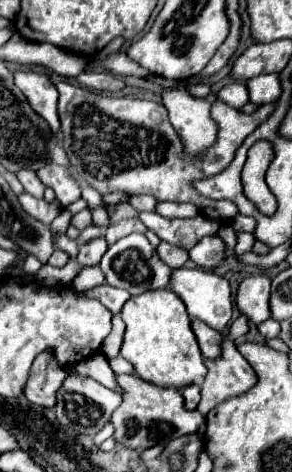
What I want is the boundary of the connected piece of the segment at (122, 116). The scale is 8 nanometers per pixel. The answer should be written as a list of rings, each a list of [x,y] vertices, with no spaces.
[[[58,83],[56,89],[60,93],[58,117],[64,151],[70,159],[72,169],[90,187],[102,195],[114,191],[122,191],[126,195],[146,193],[158,201],[194,203],[202,215],[222,223],[238,215],[238,207],[234,203],[226,205],[226,201],[210,201],[198,195],[192,183],[226,169],[244,139],[274,113],[276,103],[262,105],[256,113],[244,115],[240,109],[234,109],[216,99],[212,105],[212,117],[220,127],[218,143],[216,147],[204,151],[200,157],[192,159],[184,155],[180,139],[174,127],[168,123],[164,105],[134,97],[106,97],[88,91],[86,87],[74,87],[70,83]]]

